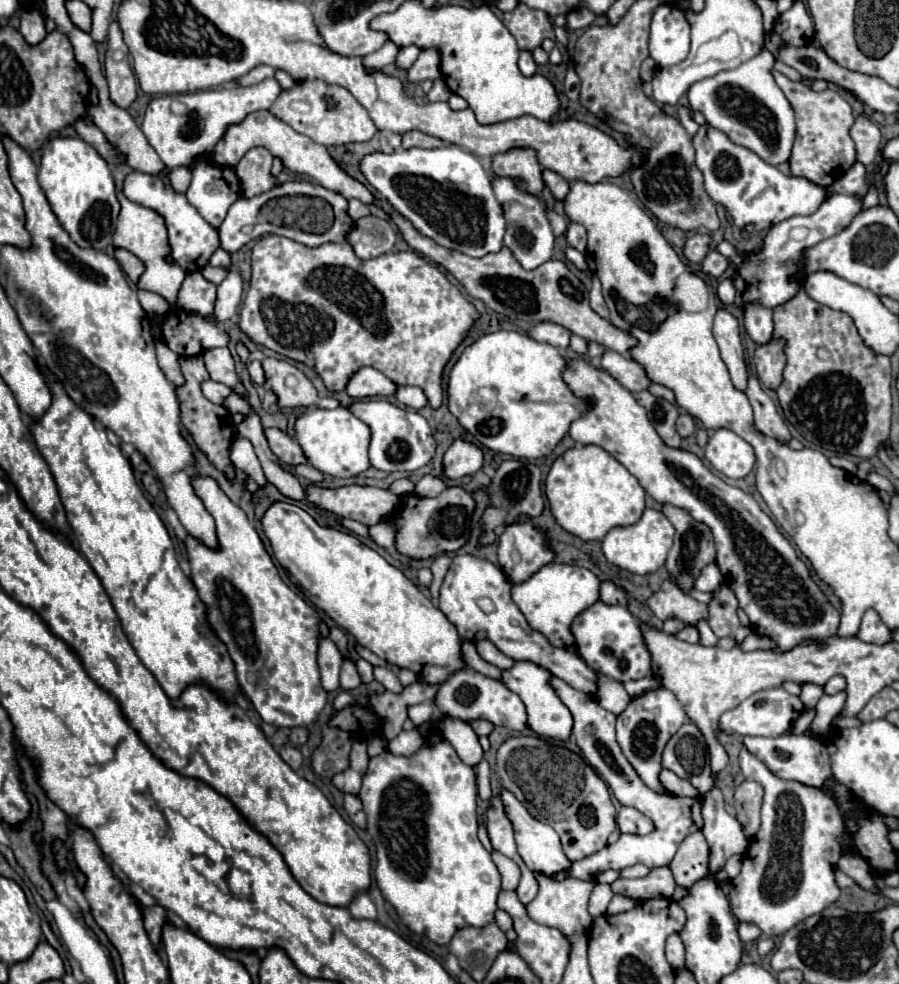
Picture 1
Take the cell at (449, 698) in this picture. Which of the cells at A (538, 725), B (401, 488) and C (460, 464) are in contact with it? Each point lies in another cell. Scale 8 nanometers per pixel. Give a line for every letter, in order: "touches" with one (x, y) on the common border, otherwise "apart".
A: touches (520, 700)
B: apart
C: apart

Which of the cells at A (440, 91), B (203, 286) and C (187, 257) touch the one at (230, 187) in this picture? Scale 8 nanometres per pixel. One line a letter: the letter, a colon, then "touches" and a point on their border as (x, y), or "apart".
A: apart
B: apart
C: touches (199, 212)

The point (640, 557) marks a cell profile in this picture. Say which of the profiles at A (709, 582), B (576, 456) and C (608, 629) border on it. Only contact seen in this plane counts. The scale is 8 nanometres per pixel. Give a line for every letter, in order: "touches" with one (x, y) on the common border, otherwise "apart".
A: apart
B: touches (625, 526)
C: apart

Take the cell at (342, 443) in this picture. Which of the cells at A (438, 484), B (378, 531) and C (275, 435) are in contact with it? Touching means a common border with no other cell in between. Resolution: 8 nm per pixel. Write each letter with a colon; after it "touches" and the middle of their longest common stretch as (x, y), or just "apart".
A: apart
B: apart
C: touches (301, 449)

